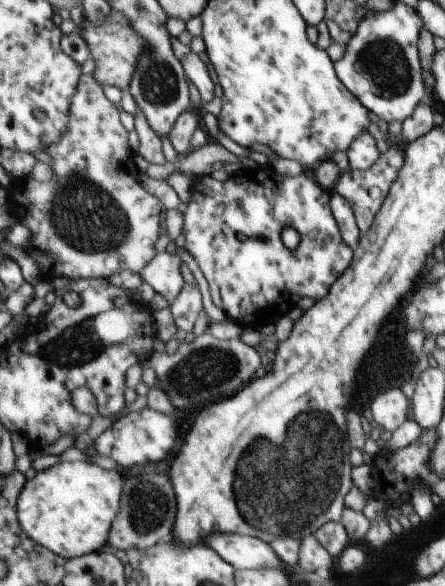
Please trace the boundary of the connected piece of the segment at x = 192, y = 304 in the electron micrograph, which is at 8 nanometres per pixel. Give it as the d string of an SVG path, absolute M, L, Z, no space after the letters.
M184 283L177 298L169 304L176 327L183 332L191 332L195 320L204 310L201 303L201 292L196 284Z

